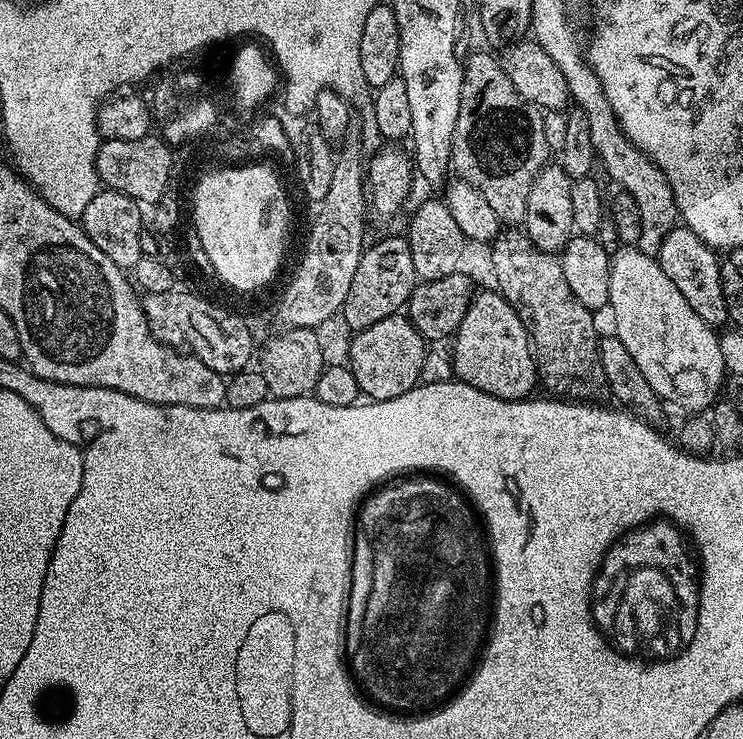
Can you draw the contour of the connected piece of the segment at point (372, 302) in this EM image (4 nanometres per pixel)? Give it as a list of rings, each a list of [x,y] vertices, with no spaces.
[[[403,235],[388,236],[377,244],[369,243],[360,256],[358,270],[354,270],[342,317],[353,333],[374,326],[374,322],[382,322],[382,318],[397,315],[407,305],[417,283],[414,258],[410,258],[410,246]]]

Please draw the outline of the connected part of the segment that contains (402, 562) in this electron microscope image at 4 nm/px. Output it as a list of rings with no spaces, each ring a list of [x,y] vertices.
[[[412,474],[407,478],[393,479],[391,482],[377,487],[358,509],[359,523],[372,524],[368,528],[370,535],[377,536],[380,540],[388,540],[391,538],[392,532],[405,532],[409,542],[420,551],[420,553],[412,552],[409,556],[395,556],[394,553],[388,552],[385,556],[373,558],[372,585],[368,588],[368,601],[364,604],[364,617],[360,620],[360,641],[357,642],[356,649],[353,652],[351,649],[350,652],[350,672],[355,683],[362,689],[363,695],[373,705],[392,714],[420,714],[425,710],[432,710],[443,705],[469,679],[470,673],[481,655],[482,645],[485,643],[486,633],[490,628],[490,601],[494,596],[494,576],[490,571],[490,552],[486,547],[486,540],[482,535],[477,513],[473,511],[469,501],[455,487],[447,488],[442,481],[431,480],[428,476],[431,475]]]

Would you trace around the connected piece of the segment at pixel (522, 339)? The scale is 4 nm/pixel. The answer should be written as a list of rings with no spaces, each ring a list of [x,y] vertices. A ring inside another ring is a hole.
[[[477,291],[473,295],[465,317],[462,318],[461,325],[458,326],[454,335],[456,345],[452,350],[450,349],[452,370],[455,379],[460,384],[476,388],[485,396],[493,396],[503,400],[522,400],[531,397],[533,395],[532,387],[537,387],[538,384],[536,357],[532,354],[532,341],[529,340],[526,326],[522,322],[522,318],[518,318],[511,302],[500,295],[499,291],[491,291]]]

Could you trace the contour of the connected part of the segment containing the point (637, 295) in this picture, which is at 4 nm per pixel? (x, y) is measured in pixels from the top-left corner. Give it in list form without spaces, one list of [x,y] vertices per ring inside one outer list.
[[[622,246],[618,250],[609,257],[611,268],[608,310],[614,316],[613,333],[626,346],[637,363],[638,370],[645,375],[646,382],[650,383],[661,401],[672,402],[694,414],[707,411],[717,401],[717,394],[727,371],[717,331],[695,314],[686,298],[679,293],[678,286],[666,277],[666,272],[653,255],[644,253],[636,246]]]

